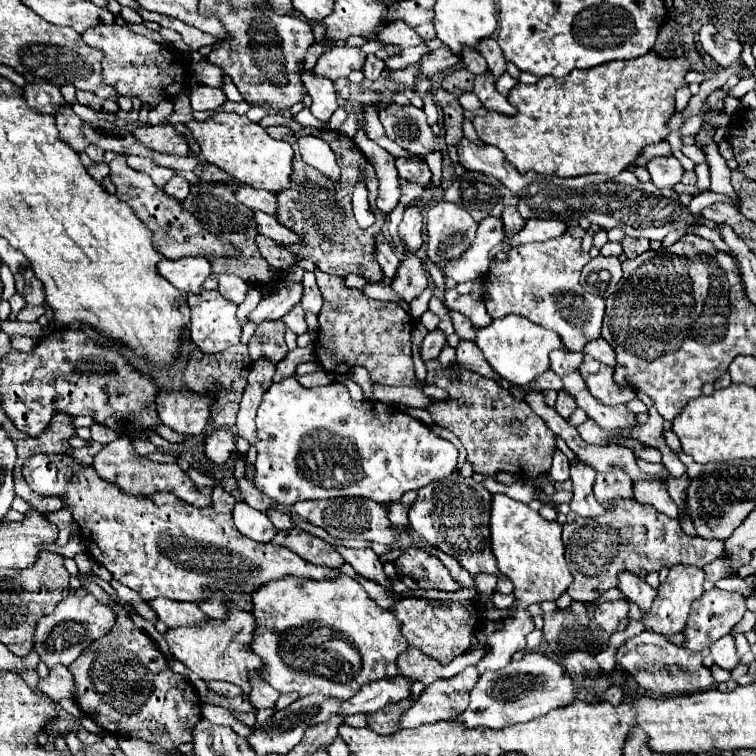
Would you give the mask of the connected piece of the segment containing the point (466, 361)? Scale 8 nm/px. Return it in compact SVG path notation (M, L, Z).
M459 341L457 347L457 363L469 371L475 371L483 377L491 377L495 379L489 363L485 363L485 359L481 359L481 351L477 351L477 345L473 341Z

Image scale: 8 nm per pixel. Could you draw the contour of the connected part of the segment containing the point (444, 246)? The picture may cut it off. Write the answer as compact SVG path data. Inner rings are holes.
M439 201L427 211L427 257L439 269L457 261L477 235L477 223L473 217L453 205Z

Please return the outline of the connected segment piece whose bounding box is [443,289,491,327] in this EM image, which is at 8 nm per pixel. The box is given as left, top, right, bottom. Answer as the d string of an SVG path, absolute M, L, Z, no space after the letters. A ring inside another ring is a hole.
M447 289L443 303L447 305L447 309L459 311L463 313L475 327L483 327L489 323L489 315L485 309L485 301L481 295L473 293L473 295L461 295L457 293L457 289Z

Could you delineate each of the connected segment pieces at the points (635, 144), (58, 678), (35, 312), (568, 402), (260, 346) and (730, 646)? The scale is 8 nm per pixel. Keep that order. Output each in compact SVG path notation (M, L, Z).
M653 51L637 57L637 59L631 59L631 61L609 61L605 65L597 65L593 69L573 69L569 75L565 75L563 79L555 79L555 77L541 77L535 85L515 85L507 99L509 103L517 109L515 115L501 115L497 111L487 111L487 115L483 117L475 117L473 119L473 127L477 131L477 137L489 145L495 145L499 147L503 153L505 153L505 159L521 173L525 175L527 171L537 171L537 173L547 173L547 175L559 175L559 177L579 177L579 175L587 175L587 173L605 173L609 177L613 175L619 175L623 169L627 169L635 157L641 153L641 149L645 145L651 145L651 143L659 143L663 141L667 135L669 135L669 129L667 129L667 121L669 117L675 113L675 101L673 101L673 95L677 91L677 87L683 85L683 77L685 73L689 71L689 63L685 63L685 59L673 59L673 61L663 61L663 59L657 59L657 55L653 55Z
M57 665L53 669L49 669L47 679L39 681L39 689L49 695L53 701L61 701L61 699L71 699L73 697L73 673L65 667L65 665Z
M25 305L19 313L17 313L17 321L37 321L41 315L45 313L45 307L33 307L33 305Z
M559 391L557 393L557 403L555 403L555 411L563 417L563 419L569 419L571 417L571 413L575 411L575 399L569 395L569 393L565 393L565 391Z
M265 321L265 323L257 325L257 331L249 343L251 359L255 361L259 357L267 357L273 363L279 363L287 353L283 333L285 333L283 321Z
M725 635L723 639L717 639L709 645L709 653L715 659L717 665L725 667L725 669L733 669L739 663L739 657L735 653L735 643L731 635Z

